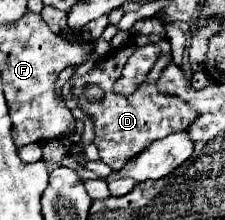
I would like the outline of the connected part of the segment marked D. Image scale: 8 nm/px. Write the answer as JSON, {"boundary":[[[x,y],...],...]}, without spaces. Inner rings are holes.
{"boundary":[[[135,37],[131,41],[137,41],[141,45],[123,45],[121,49],[115,49],[115,51],[109,51],[107,57],[105,57],[105,63],[103,65],[97,65],[95,69],[91,69],[81,81],[73,83],[75,85],[75,99],[79,101],[79,107],[89,113],[91,117],[95,117],[95,147],[99,149],[99,157],[103,163],[107,163],[113,171],[119,171],[119,167],[123,167],[123,163],[127,159],[131,159],[131,155],[137,155],[139,151],[143,151],[143,147],[147,147],[147,143],[155,141],[155,139],[163,139],[167,137],[169,133],[175,133],[175,131],[181,131],[181,129],[187,129],[189,123],[197,117],[197,113],[187,107],[181,99],[177,97],[169,97],[169,95],[163,95],[157,91],[155,87],[155,81],[159,79],[161,75],[161,69],[167,65],[169,61],[169,55],[171,55],[171,43],[167,39],[161,39],[161,37]],[[143,41],[155,41],[155,45],[161,47],[161,55],[159,55],[159,61],[157,61],[157,69],[151,69],[149,75],[145,77],[145,81],[139,85],[139,89],[129,95],[129,97],[123,97],[123,95],[115,95],[113,93],[113,77],[119,77],[125,61],[131,57],[131,53],[137,49],[137,47],[143,47],[143,45],[149,45],[149,43],[143,43]],[[87,87],[101,87],[103,91],[103,97],[99,101],[87,101],[85,97],[85,91]]]}

